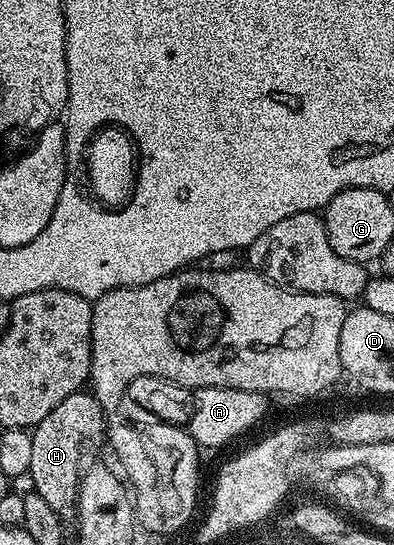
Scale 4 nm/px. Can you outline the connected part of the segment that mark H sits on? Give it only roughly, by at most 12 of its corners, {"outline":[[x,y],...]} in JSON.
{"outline":[[85,390],[32,429],[28,479],[65,518],[76,509],[84,446],[107,427]]}

